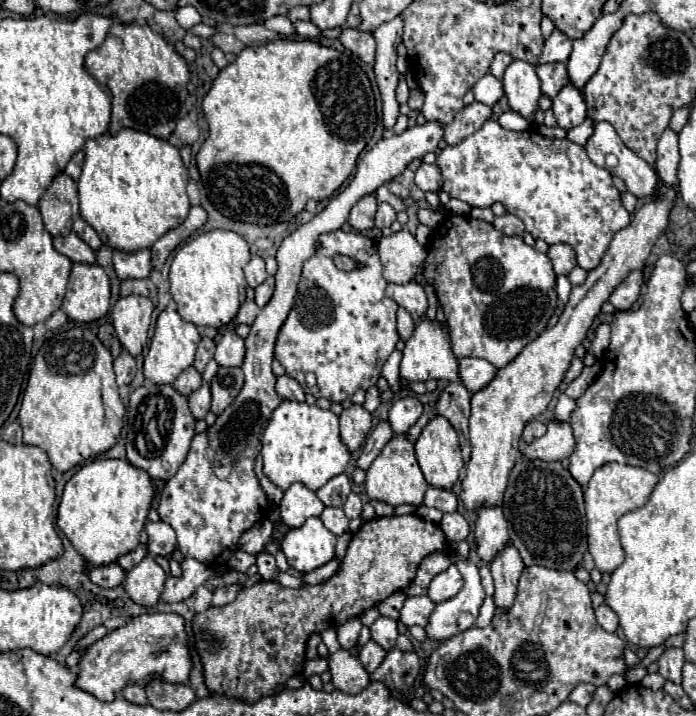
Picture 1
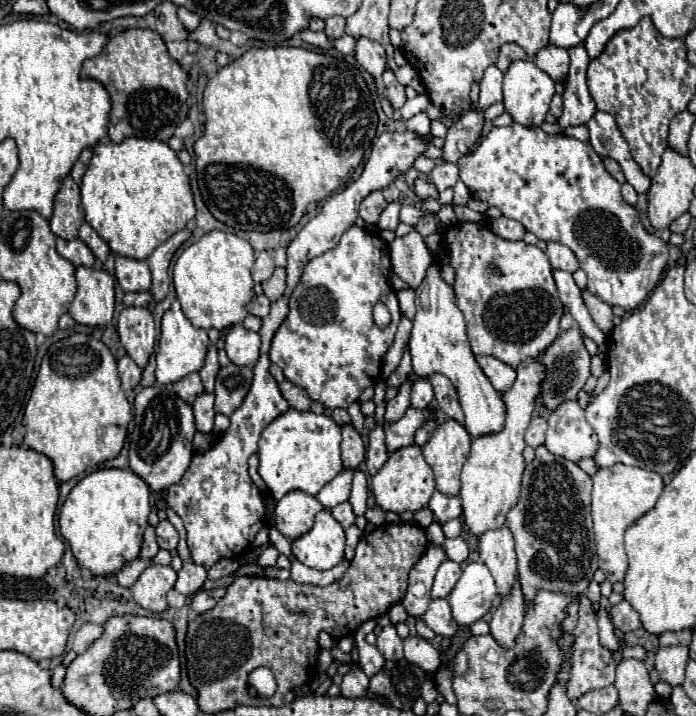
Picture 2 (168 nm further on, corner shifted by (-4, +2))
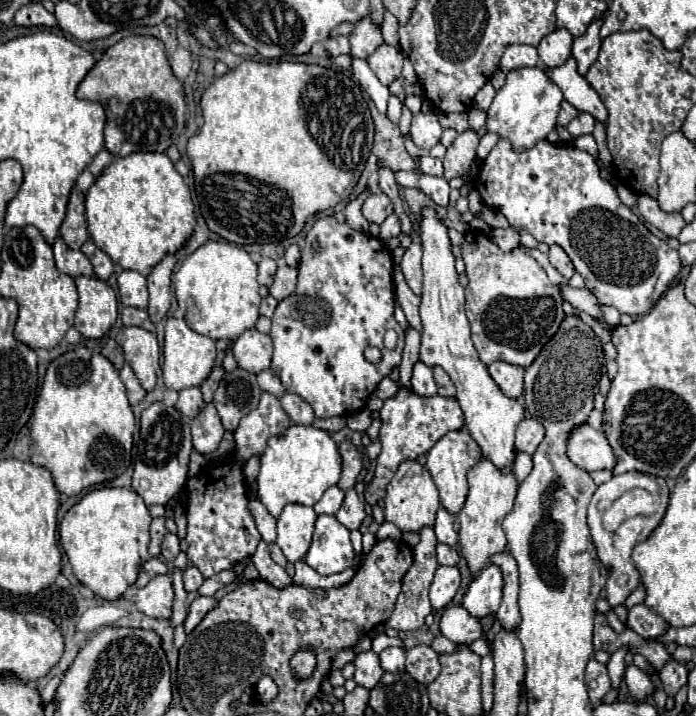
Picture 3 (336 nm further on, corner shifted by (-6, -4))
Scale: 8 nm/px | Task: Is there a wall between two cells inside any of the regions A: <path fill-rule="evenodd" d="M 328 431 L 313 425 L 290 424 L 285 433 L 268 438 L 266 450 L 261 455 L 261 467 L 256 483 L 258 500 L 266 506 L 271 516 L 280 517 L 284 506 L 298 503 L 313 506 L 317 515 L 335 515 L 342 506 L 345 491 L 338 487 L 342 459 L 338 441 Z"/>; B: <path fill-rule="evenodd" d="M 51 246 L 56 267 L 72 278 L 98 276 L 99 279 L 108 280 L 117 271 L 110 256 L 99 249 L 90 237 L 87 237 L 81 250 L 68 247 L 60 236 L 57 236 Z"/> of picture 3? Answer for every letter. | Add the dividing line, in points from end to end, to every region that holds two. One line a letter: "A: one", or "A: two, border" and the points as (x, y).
A: two, border (337, 484), (333, 484), (312, 505)
B: two, border (81, 249), (89, 260), (95, 275)

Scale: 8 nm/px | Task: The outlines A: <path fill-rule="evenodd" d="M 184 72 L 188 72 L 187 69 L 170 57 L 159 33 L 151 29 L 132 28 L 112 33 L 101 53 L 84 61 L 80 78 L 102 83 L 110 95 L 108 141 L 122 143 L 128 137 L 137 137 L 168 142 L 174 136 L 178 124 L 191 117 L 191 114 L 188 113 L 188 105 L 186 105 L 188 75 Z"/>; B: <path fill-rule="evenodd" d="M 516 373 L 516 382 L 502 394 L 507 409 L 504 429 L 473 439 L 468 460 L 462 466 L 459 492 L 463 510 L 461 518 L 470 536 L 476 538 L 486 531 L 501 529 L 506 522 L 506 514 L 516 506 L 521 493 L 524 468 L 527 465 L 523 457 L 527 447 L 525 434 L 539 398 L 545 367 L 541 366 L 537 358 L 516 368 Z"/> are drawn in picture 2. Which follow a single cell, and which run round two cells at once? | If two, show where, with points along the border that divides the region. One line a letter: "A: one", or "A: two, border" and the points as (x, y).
A: one
B: one

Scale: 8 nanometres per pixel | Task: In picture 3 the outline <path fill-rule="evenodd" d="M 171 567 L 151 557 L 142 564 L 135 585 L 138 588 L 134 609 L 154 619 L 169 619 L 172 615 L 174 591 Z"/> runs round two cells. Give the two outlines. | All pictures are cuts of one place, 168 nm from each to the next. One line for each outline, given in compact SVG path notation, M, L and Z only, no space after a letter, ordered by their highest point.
M151 557L151 559L148 559L148 561L145 561L145 563L142 564L135 585L138 588L145 587L153 577L169 574L170 571L170 565L164 564L159 558Z
M171 574L158 575L136 593L134 609L154 619L169 619L174 600Z

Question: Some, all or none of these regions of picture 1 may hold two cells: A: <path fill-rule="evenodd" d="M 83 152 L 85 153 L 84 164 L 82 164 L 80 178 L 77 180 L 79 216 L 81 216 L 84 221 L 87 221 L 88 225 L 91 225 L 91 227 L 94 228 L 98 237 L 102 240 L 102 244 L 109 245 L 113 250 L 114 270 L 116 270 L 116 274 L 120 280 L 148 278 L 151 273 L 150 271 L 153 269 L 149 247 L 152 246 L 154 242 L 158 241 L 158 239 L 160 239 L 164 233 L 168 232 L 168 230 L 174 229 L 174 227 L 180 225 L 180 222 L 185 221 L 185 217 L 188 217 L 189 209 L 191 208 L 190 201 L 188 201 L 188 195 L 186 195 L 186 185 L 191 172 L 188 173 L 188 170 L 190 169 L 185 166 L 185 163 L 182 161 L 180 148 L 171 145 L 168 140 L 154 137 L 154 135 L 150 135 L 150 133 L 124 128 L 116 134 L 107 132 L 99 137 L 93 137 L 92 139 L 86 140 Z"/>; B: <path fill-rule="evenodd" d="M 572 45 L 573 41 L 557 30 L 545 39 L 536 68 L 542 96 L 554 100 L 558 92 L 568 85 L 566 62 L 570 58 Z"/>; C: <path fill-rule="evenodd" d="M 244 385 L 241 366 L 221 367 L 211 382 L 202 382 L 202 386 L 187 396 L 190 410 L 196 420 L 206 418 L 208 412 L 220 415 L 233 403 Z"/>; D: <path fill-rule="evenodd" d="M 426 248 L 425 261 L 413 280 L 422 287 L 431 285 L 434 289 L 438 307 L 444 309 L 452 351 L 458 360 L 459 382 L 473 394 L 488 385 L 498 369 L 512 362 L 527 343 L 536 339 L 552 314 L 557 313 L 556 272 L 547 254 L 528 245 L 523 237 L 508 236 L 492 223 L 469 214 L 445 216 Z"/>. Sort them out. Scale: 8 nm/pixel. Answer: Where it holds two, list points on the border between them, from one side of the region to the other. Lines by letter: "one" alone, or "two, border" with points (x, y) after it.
A: two, border (148, 248), (139, 248), (131, 251), (113, 250)
B: two, border (565, 64), (563, 62), (556, 62), (537, 65)
C: two, border (209, 382), (211, 396), (211, 410)
D: two, border (458, 360), (462, 356), (478, 356), (485, 358), (497, 369)

